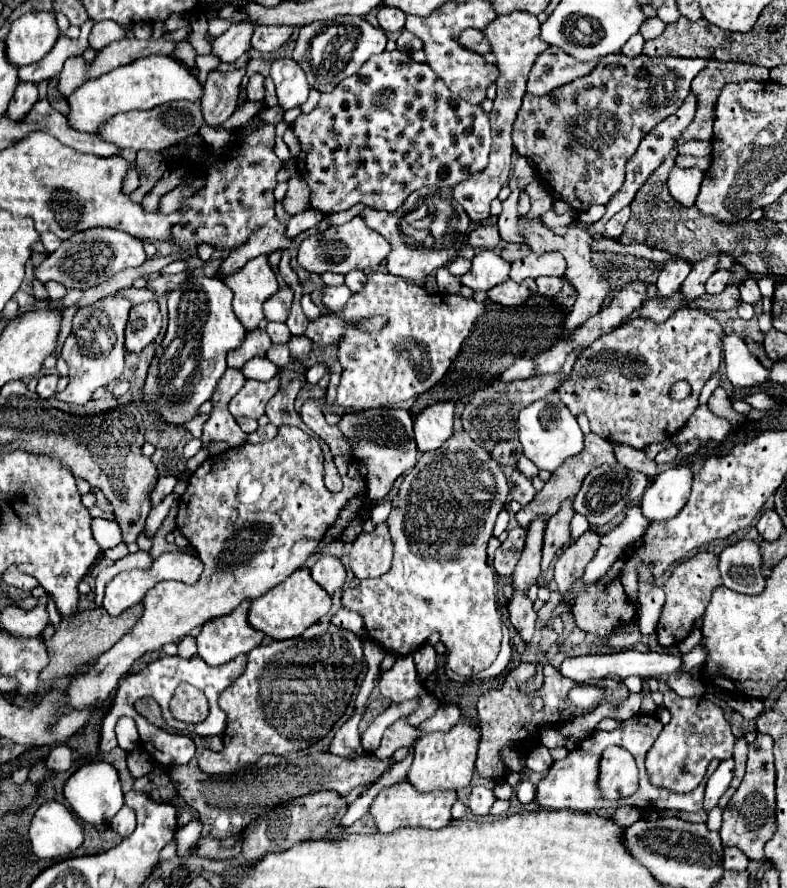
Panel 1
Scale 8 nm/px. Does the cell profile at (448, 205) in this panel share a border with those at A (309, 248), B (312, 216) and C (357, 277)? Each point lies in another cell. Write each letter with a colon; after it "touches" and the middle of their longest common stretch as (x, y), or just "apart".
A: touches (379, 233)
B: apart
C: apart

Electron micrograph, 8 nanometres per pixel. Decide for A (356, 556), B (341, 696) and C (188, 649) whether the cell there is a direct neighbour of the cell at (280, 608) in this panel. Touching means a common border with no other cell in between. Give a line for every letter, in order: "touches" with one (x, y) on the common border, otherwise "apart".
A: apart
B: touches (290, 637)
C: apart

